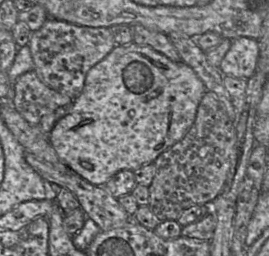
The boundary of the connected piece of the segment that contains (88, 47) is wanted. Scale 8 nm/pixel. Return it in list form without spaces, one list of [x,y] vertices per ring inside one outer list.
[[[51,18],[32,33],[28,46],[34,62],[34,72],[40,80],[51,89],[75,99],[84,88],[88,71],[105,58],[117,44],[109,27],[79,26]]]

